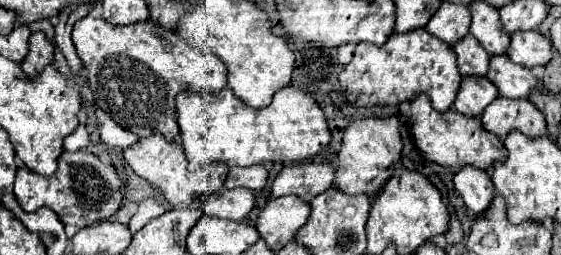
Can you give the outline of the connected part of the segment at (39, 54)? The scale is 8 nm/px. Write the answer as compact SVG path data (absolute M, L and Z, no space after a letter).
M32 33L30 37L30 51L22 63L22 71L26 77L38 77L44 67L48 67L54 61L54 43L44 33Z

